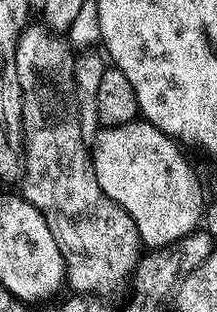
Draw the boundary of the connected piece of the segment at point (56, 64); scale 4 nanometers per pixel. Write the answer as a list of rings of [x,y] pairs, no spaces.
[[[28,23],[16,44],[18,87],[24,104],[24,180],[22,196],[46,219],[58,251],[62,251],[66,285],[80,295],[100,295],[111,285],[131,278],[136,262],[142,256],[140,236],[130,215],[116,206],[98,187],[89,146],[82,139],[82,127],[76,102],[74,67],[77,54],[68,44],[67,36],[43,23]]]

